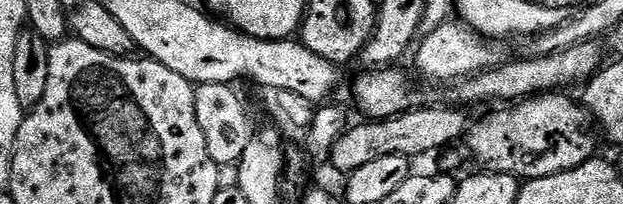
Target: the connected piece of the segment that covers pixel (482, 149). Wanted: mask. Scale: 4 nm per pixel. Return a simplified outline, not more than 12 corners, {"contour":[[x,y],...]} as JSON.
{"contour":[[552,91],[472,124],[484,170],[520,179],[581,167],[597,126]]}

